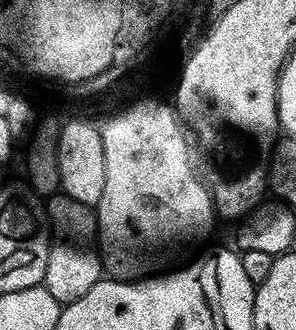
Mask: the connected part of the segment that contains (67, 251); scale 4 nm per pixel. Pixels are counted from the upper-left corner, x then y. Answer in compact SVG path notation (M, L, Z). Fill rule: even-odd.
M66 197L58 198L49 203L49 227L53 238L43 283L58 303L66 305L77 301L77 297L85 297L85 293L89 293L89 289L99 282L101 255L96 248L95 251L91 248L91 239L93 243L97 235L97 219L92 208L82 207L77 201Z

